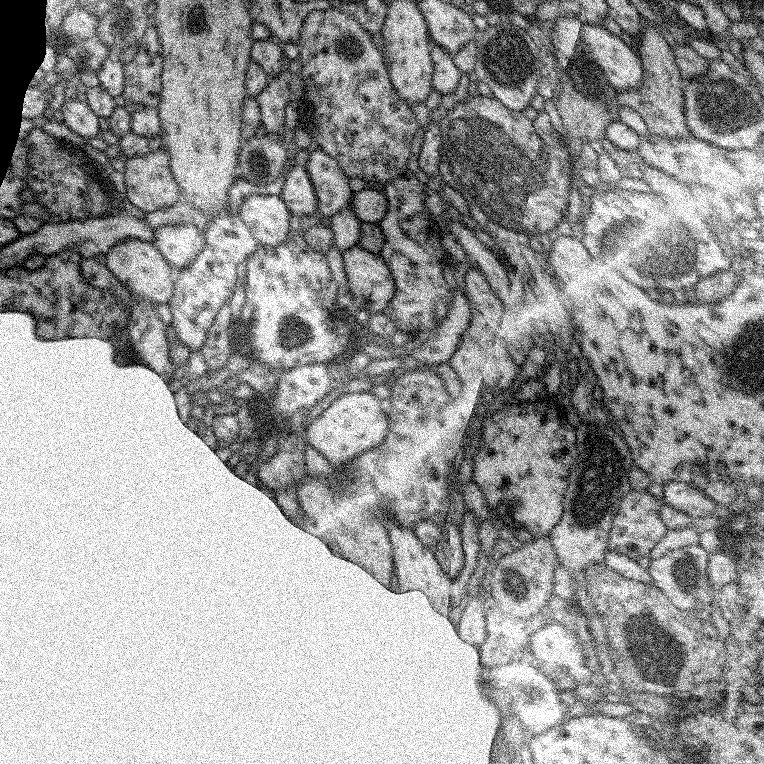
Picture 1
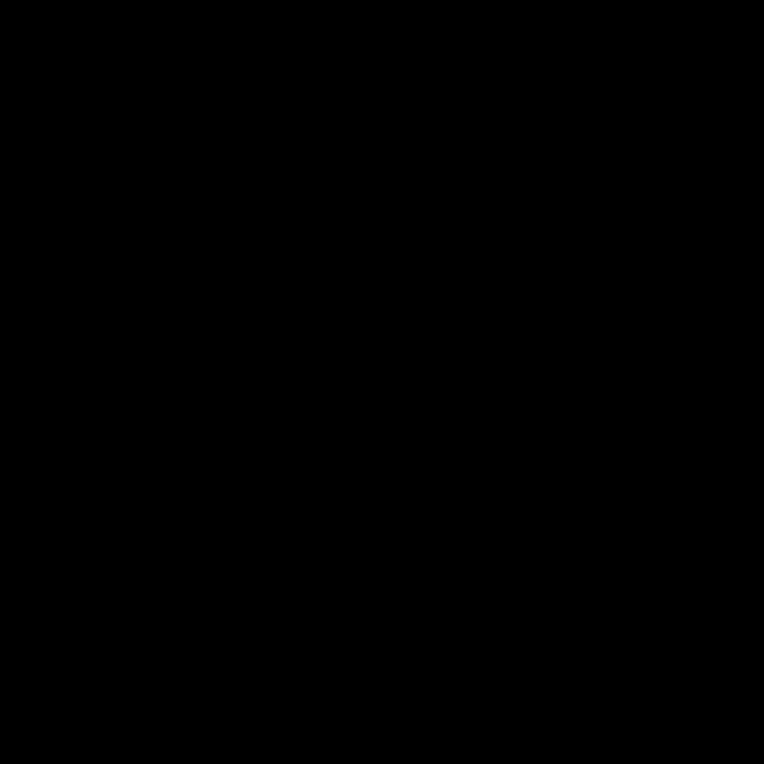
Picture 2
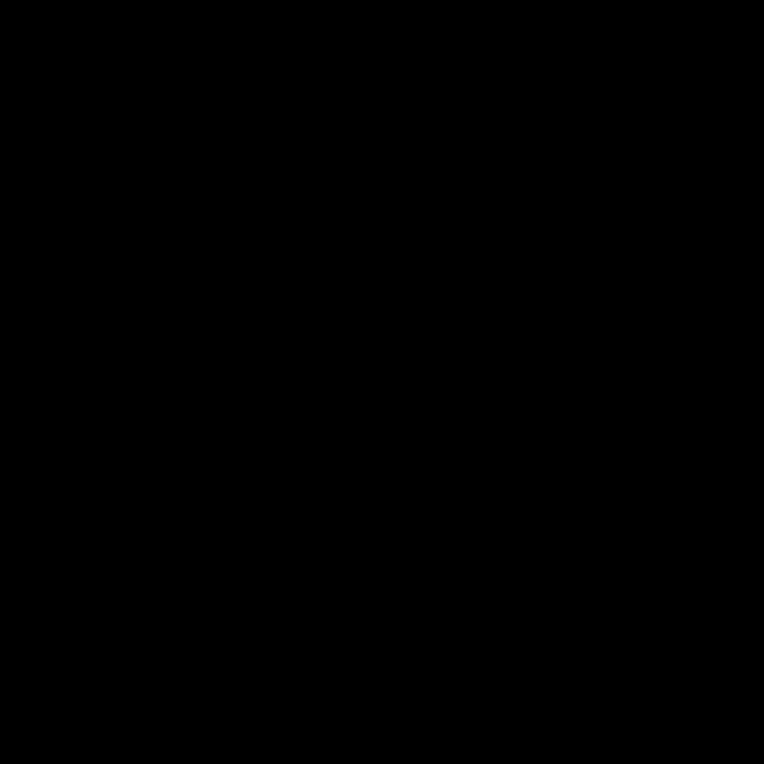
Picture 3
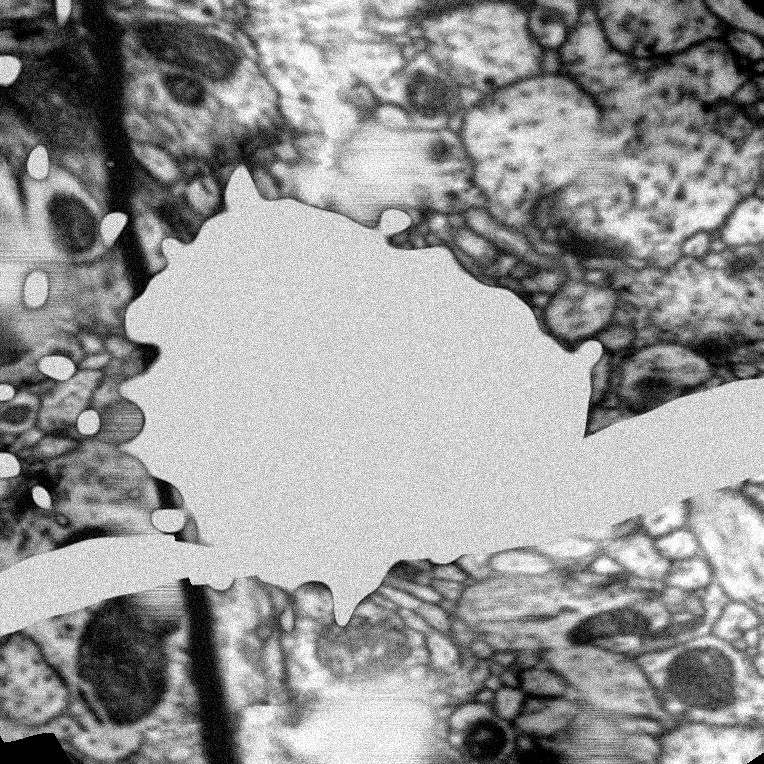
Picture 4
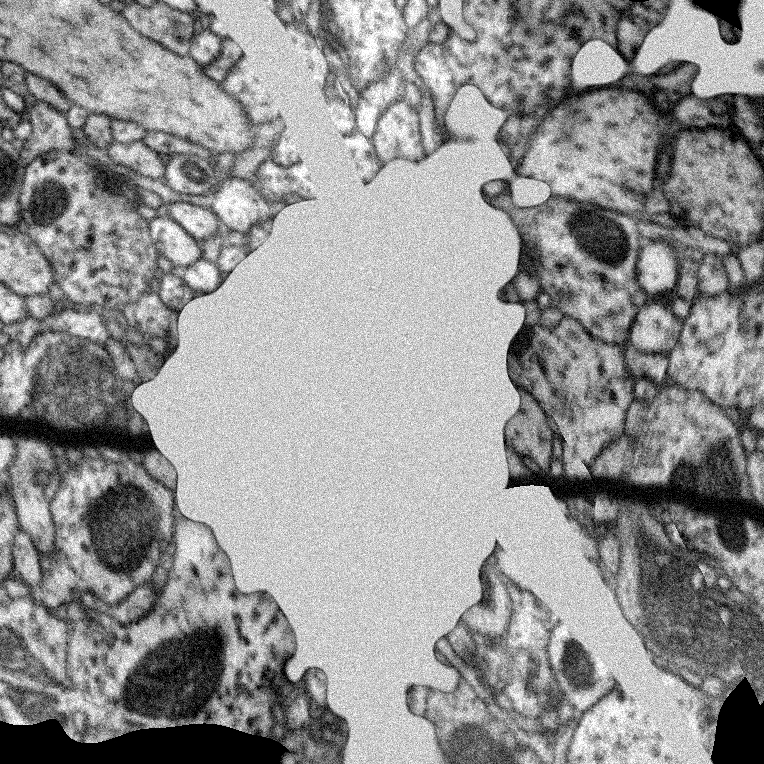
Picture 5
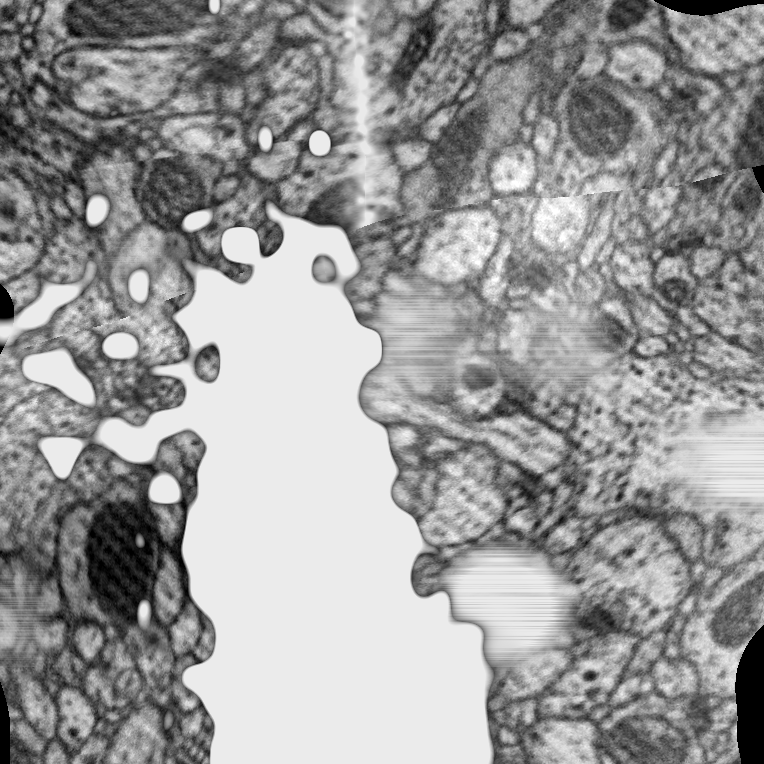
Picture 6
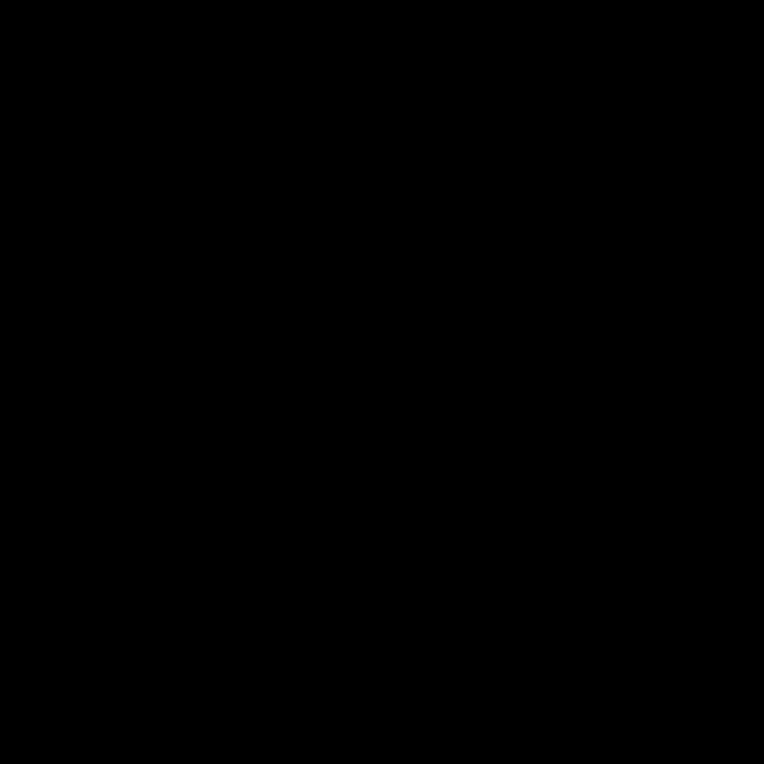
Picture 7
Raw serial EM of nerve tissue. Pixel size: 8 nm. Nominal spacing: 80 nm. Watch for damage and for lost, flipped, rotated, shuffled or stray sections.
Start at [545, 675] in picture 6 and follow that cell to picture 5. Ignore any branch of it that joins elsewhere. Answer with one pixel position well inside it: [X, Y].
[33, 511]

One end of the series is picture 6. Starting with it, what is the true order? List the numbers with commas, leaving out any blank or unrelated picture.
6, 4, 5, 1

